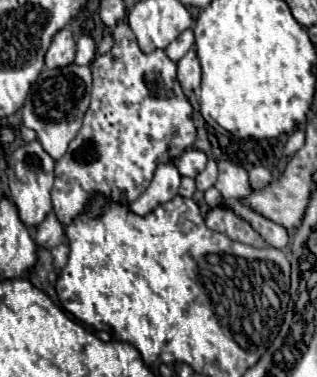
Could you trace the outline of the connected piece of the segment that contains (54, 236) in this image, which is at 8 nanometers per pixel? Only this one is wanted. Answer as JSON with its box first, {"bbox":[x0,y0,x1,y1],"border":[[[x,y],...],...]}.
{"bbox":[36,215,66,249],"border":[[[48,215],[36,229],[36,243],[44,249],[54,249],[58,247],[60,243],[66,241],[66,231],[64,231],[64,225],[56,219],[56,215]]]}

